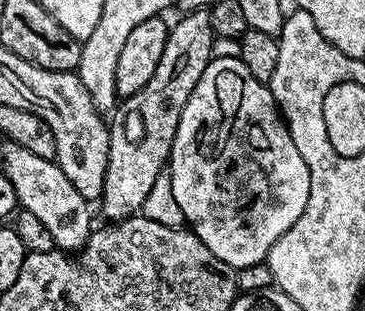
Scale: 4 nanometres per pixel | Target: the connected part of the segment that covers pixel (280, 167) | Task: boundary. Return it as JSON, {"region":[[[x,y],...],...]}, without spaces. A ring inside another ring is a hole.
{"region":[[[237,55],[215,56],[204,67],[204,75],[200,75],[200,83],[196,83],[188,107],[184,107],[184,115],[180,115],[168,170],[172,194],[183,211],[185,224],[216,259],[228,263],[235,271],[263,264],[270,248],[300,219],[308,203],[308,163],[304,163],[300,151],[296,151],[296,143],[292,143],[269,84],[255,79]]]}

